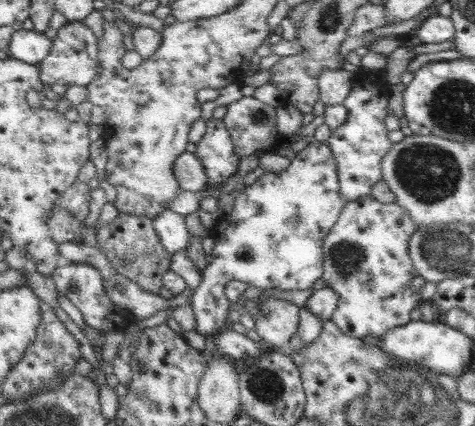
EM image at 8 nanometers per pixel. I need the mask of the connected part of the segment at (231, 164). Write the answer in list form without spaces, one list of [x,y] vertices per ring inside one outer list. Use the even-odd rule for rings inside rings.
[[[213,117],[205,120],[205,132],[195,143],[193,154],[200,160],[207,177],[207,185],[226,181],[237,171],[240,157],[234,152],[230,133],[223,120]]]

